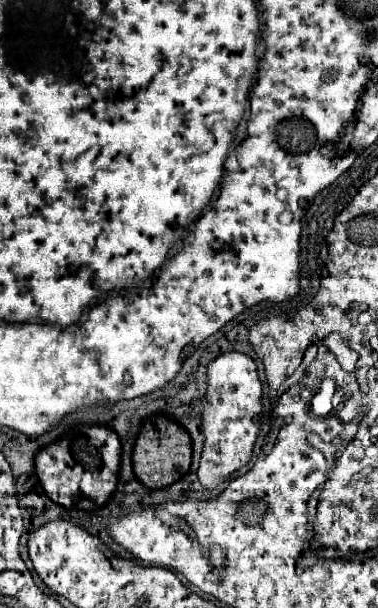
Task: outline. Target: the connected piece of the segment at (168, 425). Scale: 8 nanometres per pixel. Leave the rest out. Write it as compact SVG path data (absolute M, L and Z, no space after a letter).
M159 414L151 416L149 420L145 420L143 430L137 438L135 450L133 450L133 468L135 468L135 476L137 480L153 490L159 488L167 488L173 482L181 480L191 466L191 436L187 434L187 430L179 424L175 424L169 418L161 418Z

